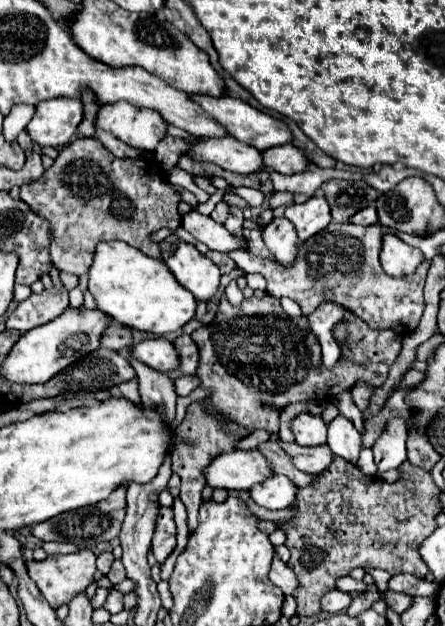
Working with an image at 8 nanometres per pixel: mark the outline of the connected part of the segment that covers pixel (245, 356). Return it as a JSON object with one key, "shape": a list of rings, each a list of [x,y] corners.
{"shape":[[[222,293],[212,323],[192,333],[200,349],[196,375],[204,387],[212,389],[210,401],[218,413],[224,413],[246,429],[266,429],[270,434],[277,434],[279,411],[290,403],[312,401],[312,393],[318,401],[330,401],[360,381],[372,387],[380,387],[386,381],[388,369],[400,353],[402,337],[390,329],[368,329],[368,325],[348,309],[340,321],[348,327],[348,335],[344,341],[338,341],[338,363],[326,369],[322,365],[320,343],[310,331],[308,317],[288,317],[280,307],[280,299],[270,295],[250,297],[234,307]]]}

